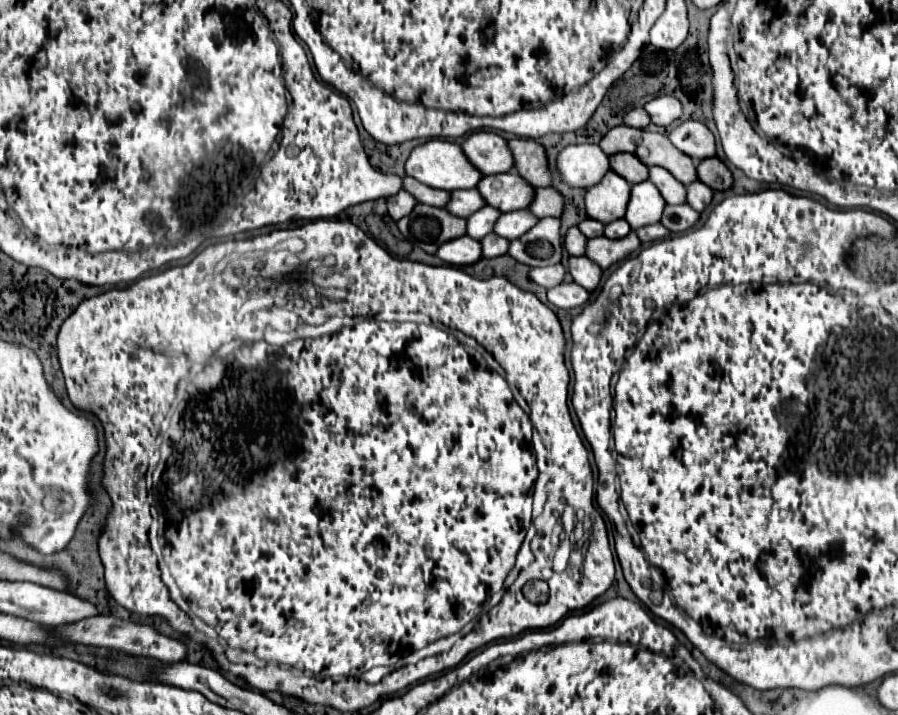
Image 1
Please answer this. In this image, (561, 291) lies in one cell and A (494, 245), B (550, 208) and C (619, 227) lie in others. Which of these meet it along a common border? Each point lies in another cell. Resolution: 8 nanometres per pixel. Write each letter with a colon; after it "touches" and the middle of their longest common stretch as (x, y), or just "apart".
A: apart
B: apart
C: apart

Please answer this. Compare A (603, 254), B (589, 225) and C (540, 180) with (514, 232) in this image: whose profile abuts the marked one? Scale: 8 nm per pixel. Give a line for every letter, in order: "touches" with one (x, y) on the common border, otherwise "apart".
A: apart
B: apart
C: apart

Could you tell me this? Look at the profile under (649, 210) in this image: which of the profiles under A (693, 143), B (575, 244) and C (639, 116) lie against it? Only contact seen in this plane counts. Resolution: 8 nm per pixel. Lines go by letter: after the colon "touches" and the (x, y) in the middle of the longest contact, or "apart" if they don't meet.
A: apart
B: apart
C: apart

